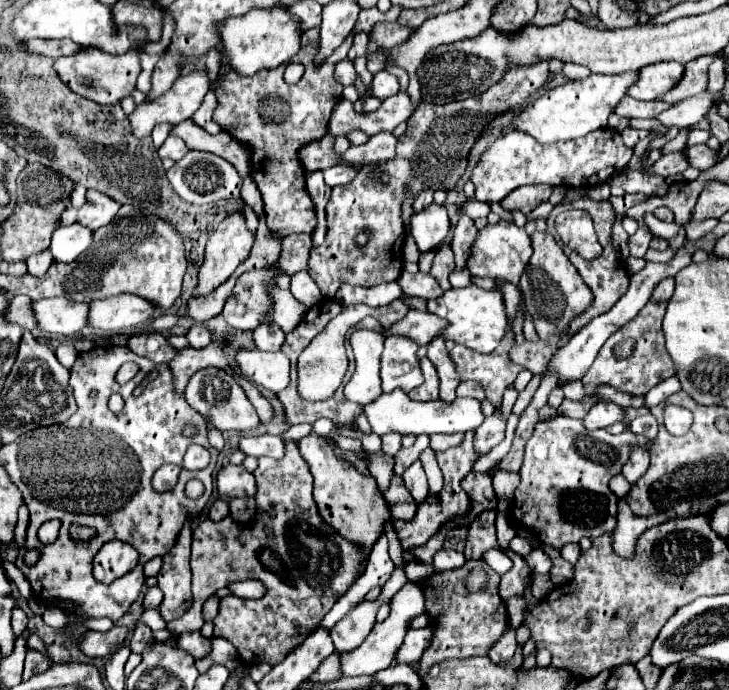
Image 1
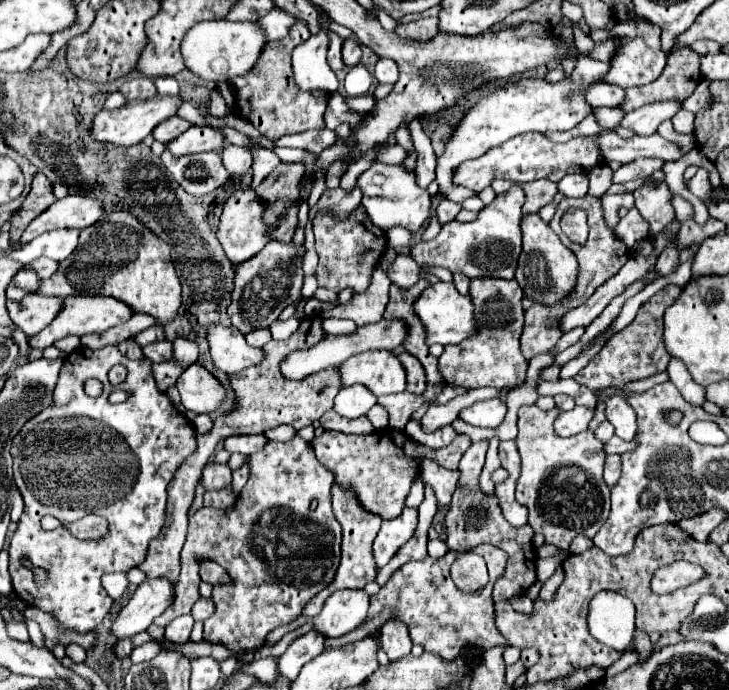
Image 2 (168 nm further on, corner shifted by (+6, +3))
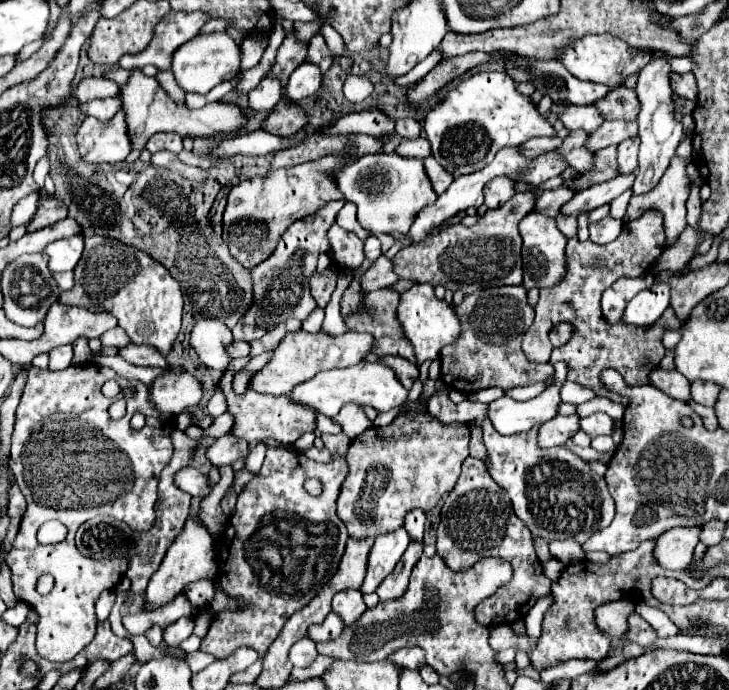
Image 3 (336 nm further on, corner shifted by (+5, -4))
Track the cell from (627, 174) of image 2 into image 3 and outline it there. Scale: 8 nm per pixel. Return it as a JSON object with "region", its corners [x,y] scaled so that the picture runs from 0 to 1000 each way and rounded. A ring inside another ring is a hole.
{"region":[[[871,252],[849,255],[827,267],[813,267],[797,278],[789,278],[783,293],[778,293],[770,304],[772,313],[794,313],[800,307],[811,307],[813,301],[822,301],[824,296],[835,296],[841,287],[855,281],[860,272],[866,272],[871,261]]]}

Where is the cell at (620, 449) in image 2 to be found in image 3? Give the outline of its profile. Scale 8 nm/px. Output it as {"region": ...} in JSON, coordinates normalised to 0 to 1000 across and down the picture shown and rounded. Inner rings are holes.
{"region":[[[778,638],[772,646],[778,646],[778,649],[783,649],[783,655],[789,655],[790,659],[797,662],[804,668],[819,668],[827,670],[829,672],[834,672],[835,667],[838,667],[838,661],[841,661],[842,655],[819,655],[811,646],[798,649],[791,646],[786,638]]]}

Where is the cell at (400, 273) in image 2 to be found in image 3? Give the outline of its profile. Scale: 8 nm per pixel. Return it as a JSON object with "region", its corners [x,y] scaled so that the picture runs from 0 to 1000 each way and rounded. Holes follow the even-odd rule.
{"region":[[[520,371],[512,380],[512,386],[501,391],[501,397],[495,403],[495,417],[501,423],[509,423],[509,420],[520,420],[520,417],[534,417],[545,406],[547,406],[547,400],[539,394],[536,377],[531,377],[528,371]]]}

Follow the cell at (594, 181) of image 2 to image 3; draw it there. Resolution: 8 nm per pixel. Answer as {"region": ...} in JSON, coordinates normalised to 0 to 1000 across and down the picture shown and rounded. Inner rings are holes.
{"region":[[[860,200],[849,209],[849,252],[866,252],[871,249],[874,241],[874,217],[877,217],[877,203],[874,200]]]}

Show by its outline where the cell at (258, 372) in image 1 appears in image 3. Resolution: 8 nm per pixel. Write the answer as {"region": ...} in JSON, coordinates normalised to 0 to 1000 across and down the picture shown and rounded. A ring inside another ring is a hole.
{"region":[[[273,464],[265,478],[262,478],[262,490],[259,499],[265,501],[265,507],[270,510],[273,522],[292,533],[306,539],[311,533],[311,528],[317,525],[317,519],[311,516],[311,501],[320,496],[317,478],[303,467],[303,464]]]}

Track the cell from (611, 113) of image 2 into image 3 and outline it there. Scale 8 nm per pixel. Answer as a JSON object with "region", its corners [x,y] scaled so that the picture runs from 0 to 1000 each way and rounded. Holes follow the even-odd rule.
{"region":[[[759,151],[756,162],[767,168],[772,183],[778,188],[802,188],[802,191],[816,191],[827,168],[816,154],[789,154],[789,151]]]}

